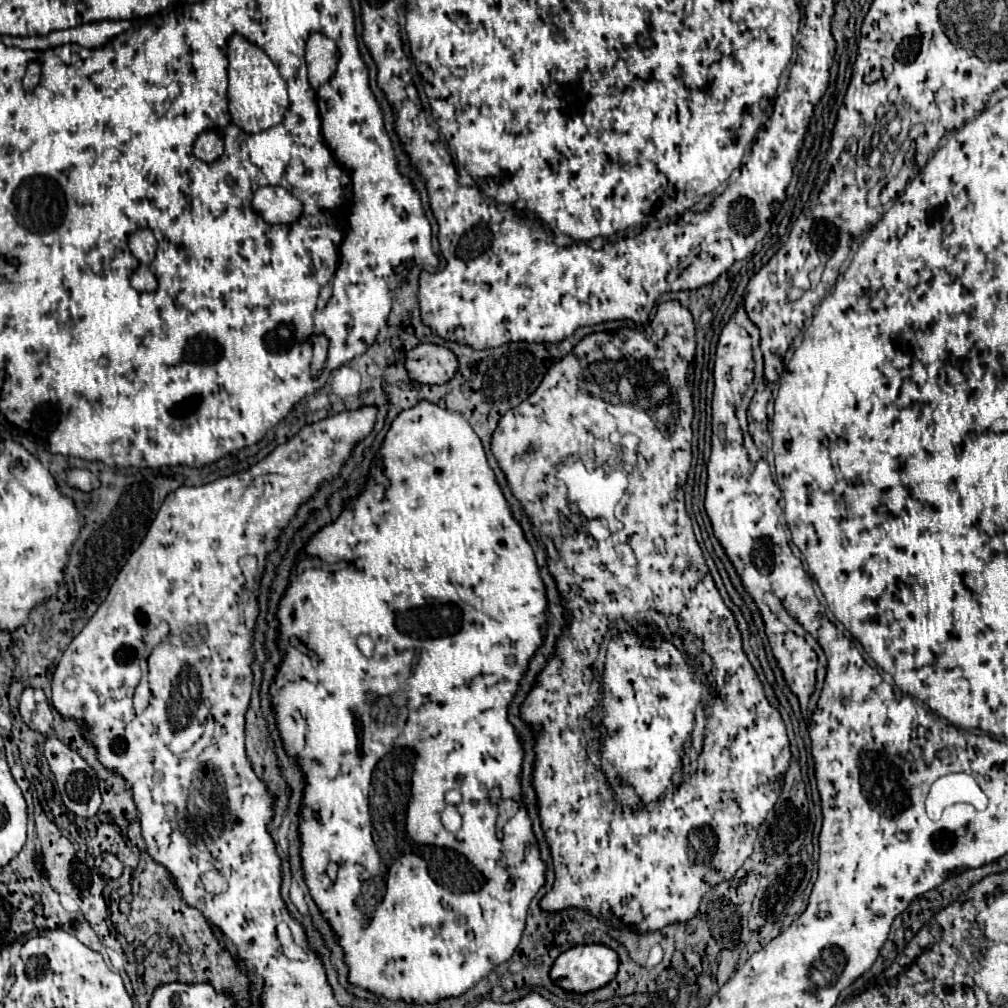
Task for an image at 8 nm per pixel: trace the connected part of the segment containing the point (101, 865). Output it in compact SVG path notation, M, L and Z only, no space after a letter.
M104 854L96 860L96 870L102 878L120 878L124 866L122 862L118 860L118 856L110 856L110 854Z

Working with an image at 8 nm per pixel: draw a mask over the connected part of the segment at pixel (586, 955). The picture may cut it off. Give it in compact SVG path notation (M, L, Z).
M582 944L560 954L550 970L552 980L568 992L592 992L618 972L618 954L604 944Z

